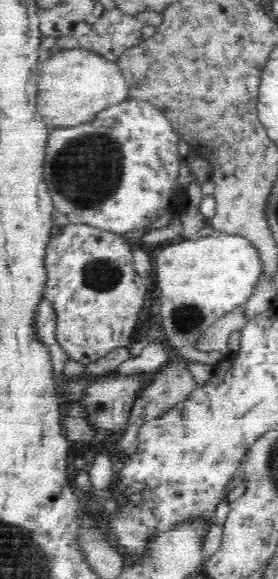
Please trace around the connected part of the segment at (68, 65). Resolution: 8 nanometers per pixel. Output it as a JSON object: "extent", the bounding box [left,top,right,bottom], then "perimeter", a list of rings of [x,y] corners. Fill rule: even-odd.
{"extent":[36,48,129,131],"perimeter":[[[65,48],[58,54],[50,54],[48,60],[44,60],[38,65],[36,76],[36,108],[38,115],[42,117],[42,121],[52,131],[58,127],[78,127],[79,125],[90,123],[97,118],[100,112],[105,108],[120,104],[129,98],[128,84],[124,81],[124,75],[116,61],[110,61],[103,58],[101,55],[77,48]]]}

